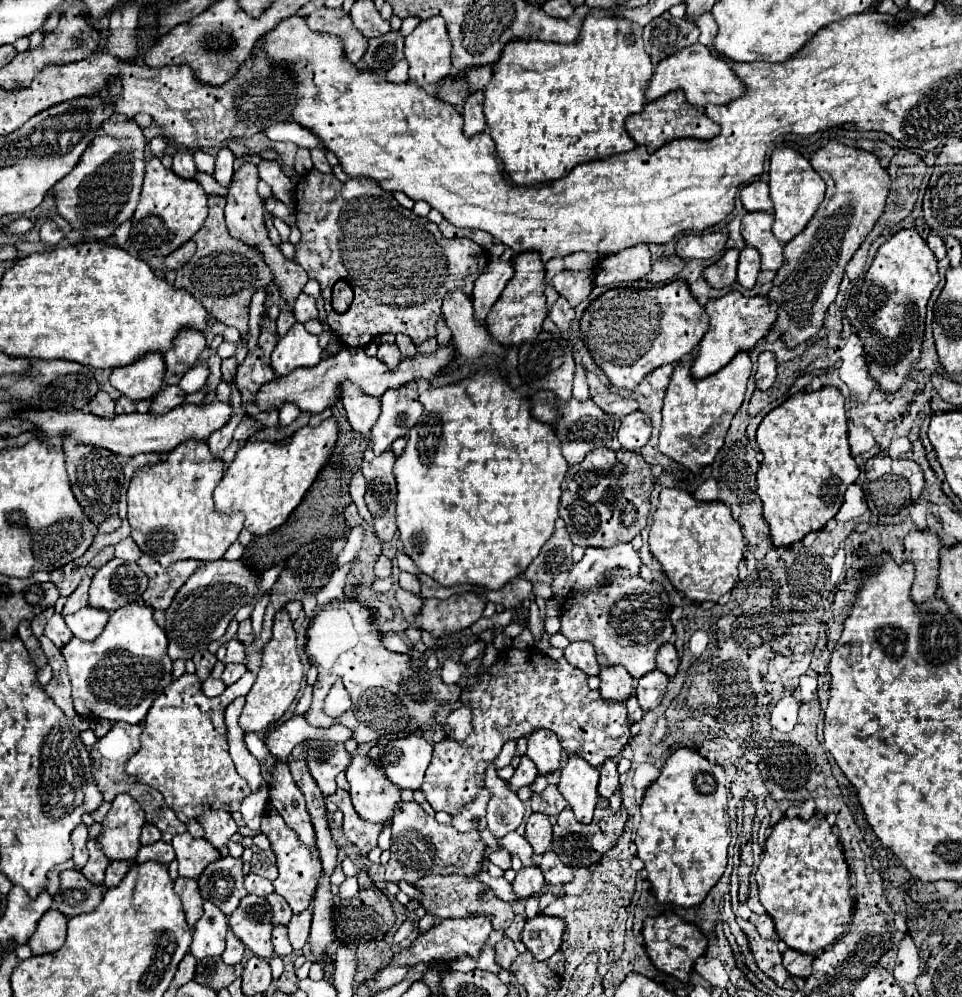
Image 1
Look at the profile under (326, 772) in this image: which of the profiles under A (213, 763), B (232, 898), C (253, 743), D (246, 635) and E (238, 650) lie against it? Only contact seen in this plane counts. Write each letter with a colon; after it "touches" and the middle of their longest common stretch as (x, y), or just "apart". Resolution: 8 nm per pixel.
A: apart
B: apart
C: apart
D: apart
E: apart

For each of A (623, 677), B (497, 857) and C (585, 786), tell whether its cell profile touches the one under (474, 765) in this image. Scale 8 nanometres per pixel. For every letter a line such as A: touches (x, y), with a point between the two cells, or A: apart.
A: touches (609, 699)
B: apart
C: touches (585, 760)

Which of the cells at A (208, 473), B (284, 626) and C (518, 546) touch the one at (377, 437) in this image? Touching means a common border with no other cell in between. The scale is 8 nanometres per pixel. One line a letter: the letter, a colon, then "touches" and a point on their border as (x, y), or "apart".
A: apart
B: apart
C: touches (419, 417)

